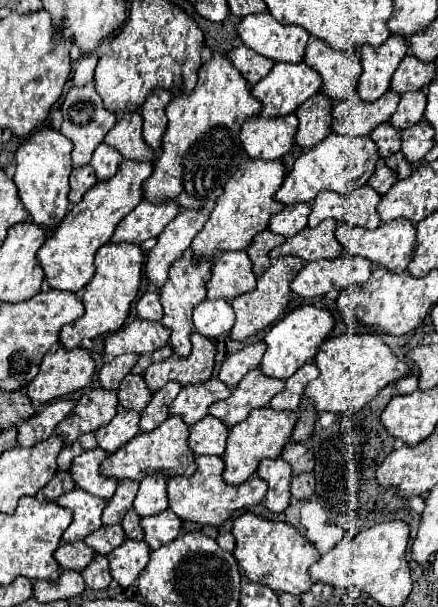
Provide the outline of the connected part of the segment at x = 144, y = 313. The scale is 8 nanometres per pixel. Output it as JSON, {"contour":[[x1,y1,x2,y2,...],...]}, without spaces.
{"contour":[[146,292,138,300,138,318,142,320,162,320,162,304,158,292]]}

